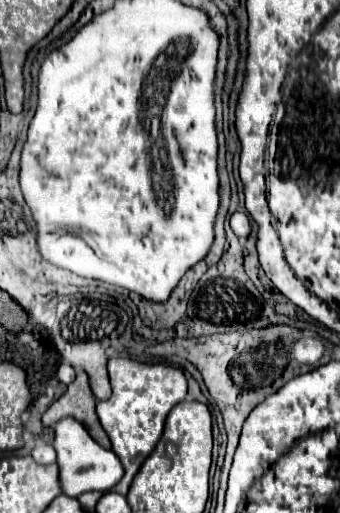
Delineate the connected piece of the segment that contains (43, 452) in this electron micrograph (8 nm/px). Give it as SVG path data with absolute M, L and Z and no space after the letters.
M38 442L32 450L32 458L38 462L38 464L52 464L56 460L56 452L50 444L44 444L44 442Z

